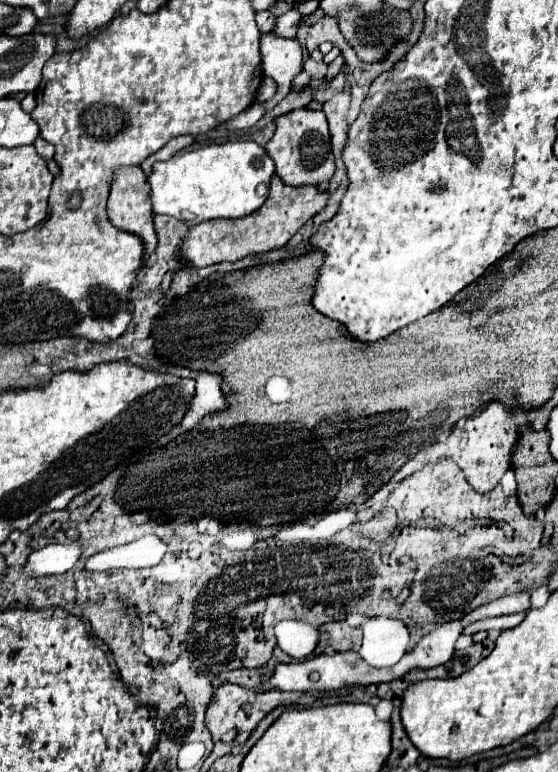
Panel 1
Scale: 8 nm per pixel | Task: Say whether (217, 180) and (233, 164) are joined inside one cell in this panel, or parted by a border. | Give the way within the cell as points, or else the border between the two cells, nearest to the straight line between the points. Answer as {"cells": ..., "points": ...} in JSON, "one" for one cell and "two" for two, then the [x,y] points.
{"cells":"one","points":[[224,171]]}

